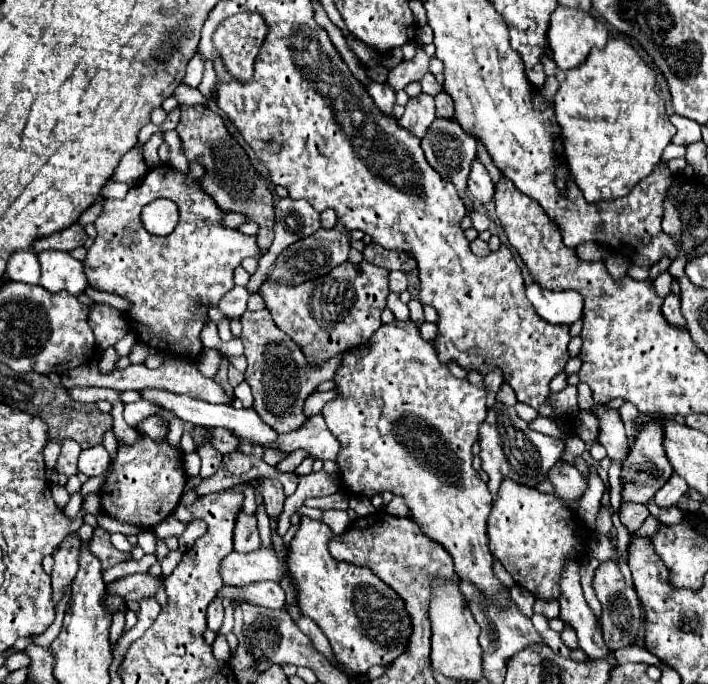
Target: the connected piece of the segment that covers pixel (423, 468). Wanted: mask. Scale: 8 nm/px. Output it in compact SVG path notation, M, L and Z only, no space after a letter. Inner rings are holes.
M394 319L392 323L384 323L384 327L378 329L378 341L366 341L364 345L358 345L354 351L346 351L344 357L342 357L342 361L340 361L340 369L336 371L334 381L336 381L334 391L338 395L336 395L336 399L332 399L330 403L324 405L322 415L324 415L326 425L332 431L332 435L342 443L342 451L340 451L340 455L336 459L336 463L340 465L340 481L346 485L342 489L348 491L348 493L354 493L354 495L364 495L364 497L378 495L378 493L382 493L386 489L392 491L392 493L396 493L396 495L402 495L406 499L406 505L412 511L412 519L418 521L420 529L430 539L438 541L440 545L444 545L448 549L448 553L454 559L458 577L476 583L480 587L480 591L484 591L486 601L496 603L496 605L506 605L506 591L500 585L500 581L496 581L496 577L492 573L492 553L488 549L488 535L486 535L486 521L488 521L488 513L490 513L490 507L492 507L492 495L490 495L486 483L480 479L480 475L472 467L472 443L478 439L478 425L486 417L486 393L482 389L474 387L468 379L456 379L448 371L448 367L438 359L436 345L432 341L426 341L420 335L418 327L410 319L408 321Z

